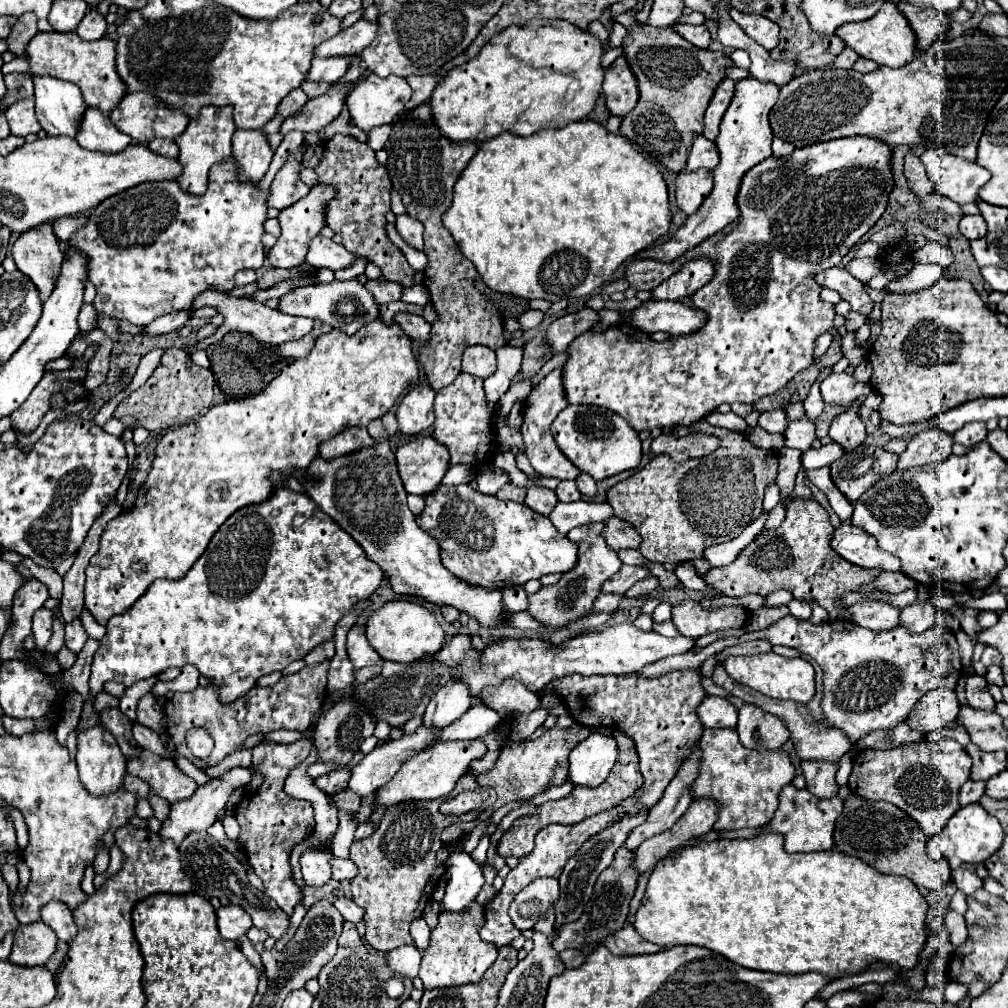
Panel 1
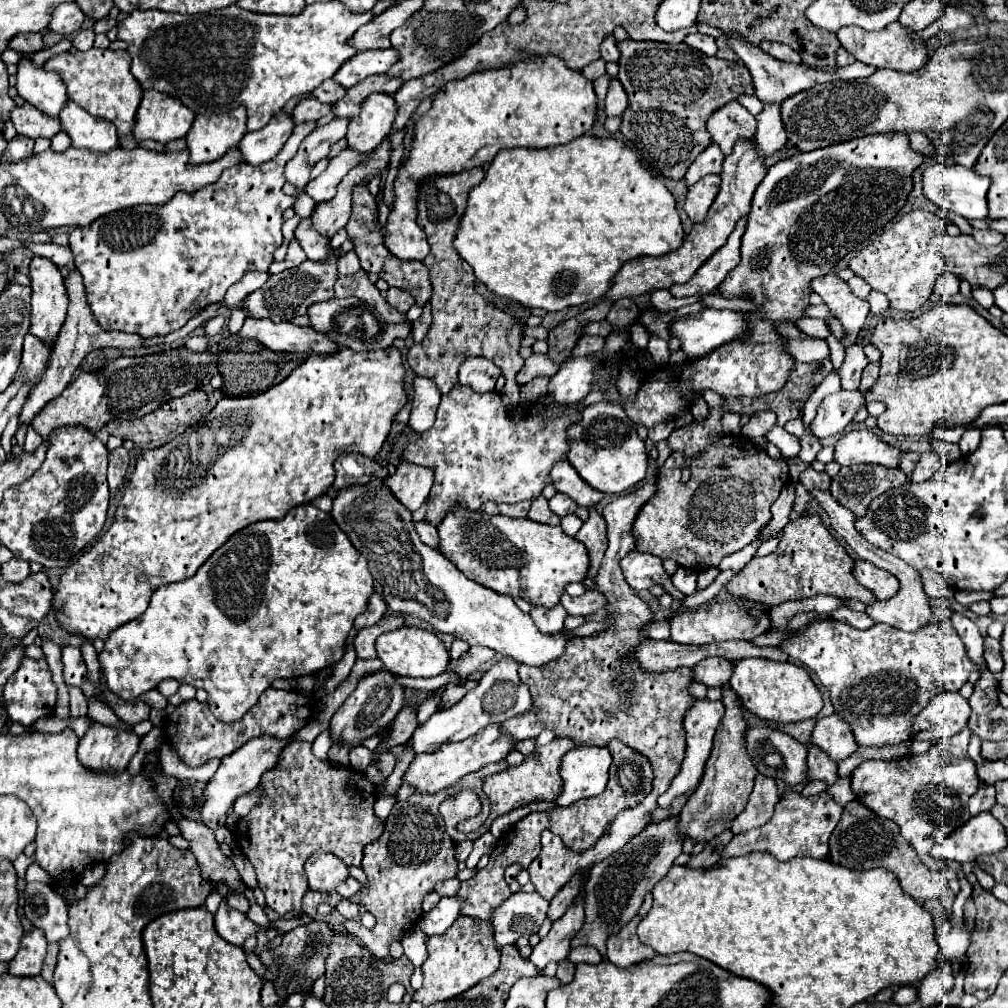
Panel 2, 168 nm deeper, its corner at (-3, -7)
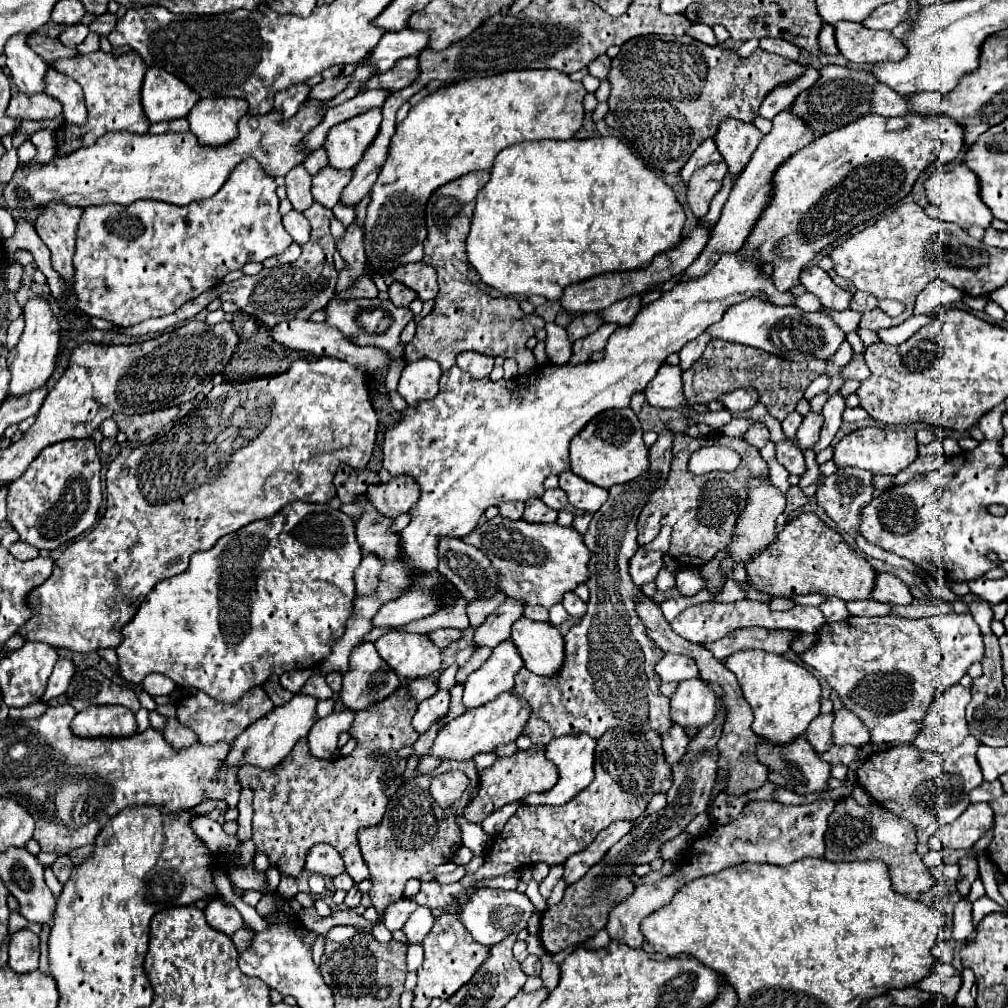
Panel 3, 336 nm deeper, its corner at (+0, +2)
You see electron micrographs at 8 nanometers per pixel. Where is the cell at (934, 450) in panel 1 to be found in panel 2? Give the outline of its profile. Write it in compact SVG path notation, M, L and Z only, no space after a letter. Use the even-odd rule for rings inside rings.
M927 451L921 455L915 471L913 471L913 477L911 481L913 483L923 483L927 479L931 479L937 471L943 469L943 459L937 455L937 451Z

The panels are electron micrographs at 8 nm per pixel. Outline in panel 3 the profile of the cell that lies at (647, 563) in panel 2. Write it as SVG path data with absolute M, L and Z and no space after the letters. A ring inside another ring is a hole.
M638 548L638 552L630 560L630 576L636 586L642 586L646 582L652 582L662 568L662 554L660 552L648 552Z

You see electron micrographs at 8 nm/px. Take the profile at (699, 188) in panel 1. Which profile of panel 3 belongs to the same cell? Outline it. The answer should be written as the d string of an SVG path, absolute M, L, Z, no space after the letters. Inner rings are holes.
M724 162L698 168L688 182L688 204L696 218L704 218L714 194L722 188L722 180L728 166Z

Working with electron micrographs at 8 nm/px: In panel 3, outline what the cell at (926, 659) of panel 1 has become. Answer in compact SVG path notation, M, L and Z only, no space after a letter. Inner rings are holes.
M940 614L928 618L902 618L902 616L850 616L842 622L828 622L820 626L818 640L812 648L800 654L800 658L816 668L832 690L838 692L844 708L852 710L872 734L874 744L900 742L910 744L920 730L920 722L932 704L938 690L944 690L966 674L974 662L984 658L982 634L972 614Z

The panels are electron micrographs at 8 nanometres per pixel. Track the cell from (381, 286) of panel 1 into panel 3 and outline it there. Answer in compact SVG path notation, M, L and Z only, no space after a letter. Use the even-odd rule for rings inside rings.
M392 282L388 288L388 294L390 294L390 302L394 306L408 306L416 298L416 292L400 282Z

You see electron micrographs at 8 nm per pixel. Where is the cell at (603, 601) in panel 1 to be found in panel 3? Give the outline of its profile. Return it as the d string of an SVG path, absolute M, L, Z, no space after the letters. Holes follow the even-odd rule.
M558 602L556 606L550 608L550 622L552 622L552 626L558 626L558 624L562 624L564 620L568 620L568 612L566 612L564 606Z

